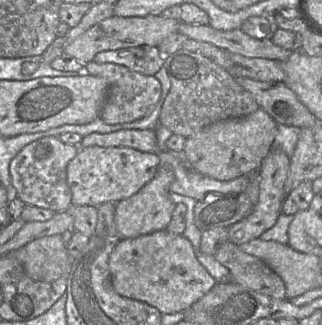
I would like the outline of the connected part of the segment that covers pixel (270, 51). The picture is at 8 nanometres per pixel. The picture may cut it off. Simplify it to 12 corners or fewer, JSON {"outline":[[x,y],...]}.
{"outline":[[180,22],[178,32],[229,53],[284,61],[292,50],[241,28]]}

